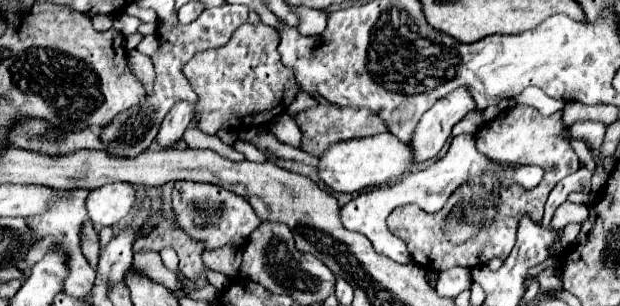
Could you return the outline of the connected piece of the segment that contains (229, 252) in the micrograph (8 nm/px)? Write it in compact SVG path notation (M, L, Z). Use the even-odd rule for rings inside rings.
M226 243L224 247L218 249L208 249L202 255L204 265L210 267L212 271L220 271L226 277L236 275L240 263L242 263L242 247L234 245L234 243Z

